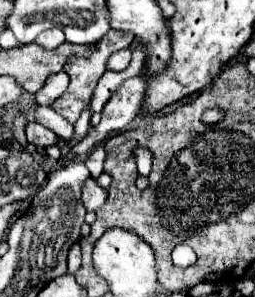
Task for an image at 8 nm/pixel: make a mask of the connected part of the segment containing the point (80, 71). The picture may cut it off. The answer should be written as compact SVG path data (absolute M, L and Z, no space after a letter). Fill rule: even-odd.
M110 30L110 32L94 46L94 50L92 50L92 54L90 54L88 58L72 56L72 58L64 64L64 70L66 70L66 74L70 76L70 88L54 102L54 110L56 110L60 116L64 116L66 120L70 120L70 122L74 124L74 122L80 118L82 108L90 104L90 98L92 98L92 94L94 94L94 88L96 88L100 76L106 72L106 62L108 62L108 58L110 58L114 52L122 50L122 48L130 48L132 42L134 42L134 36L132 36L132 34L118 30Z

